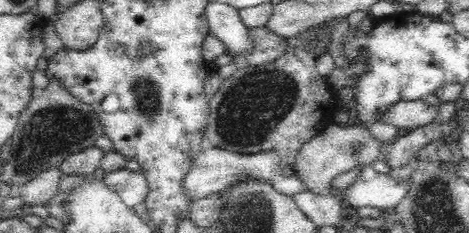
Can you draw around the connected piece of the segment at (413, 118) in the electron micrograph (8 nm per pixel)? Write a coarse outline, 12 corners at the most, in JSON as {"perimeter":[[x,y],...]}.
{"perimeter":[[422,100],[387,107],[377,121],[410,131],[431,123],[437,106]]}

